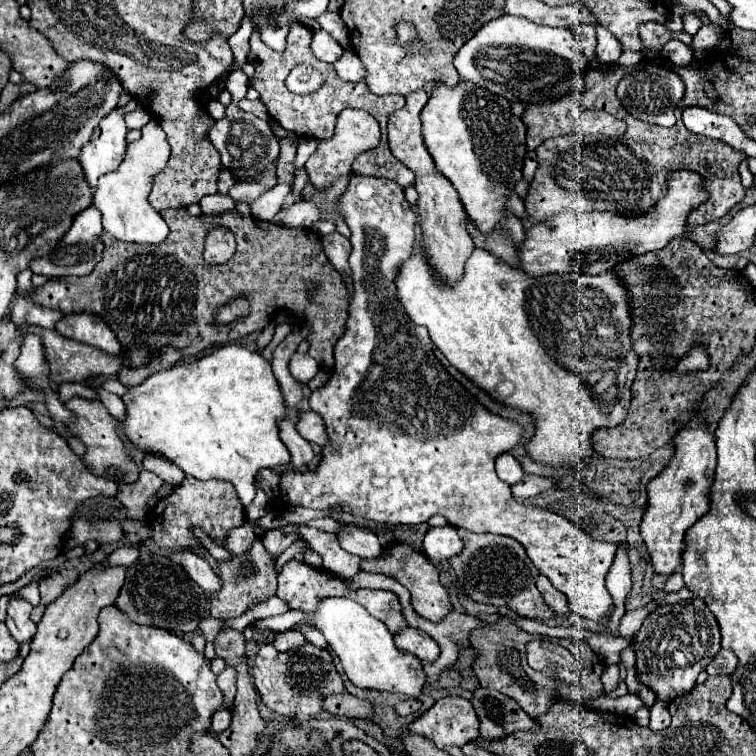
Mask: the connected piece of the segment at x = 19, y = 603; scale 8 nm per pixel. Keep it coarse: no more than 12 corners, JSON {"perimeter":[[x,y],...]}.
{"perimeter":[[15,593],[7,603],[5,625],[21,645],[37,627],[33,605]]}

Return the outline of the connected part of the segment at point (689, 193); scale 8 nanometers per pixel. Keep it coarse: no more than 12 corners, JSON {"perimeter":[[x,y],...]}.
{"perimeter":[[671,171],[647,213],[561,211],[525,229],[519,269],[607,273],[683,237],[707,199]]}

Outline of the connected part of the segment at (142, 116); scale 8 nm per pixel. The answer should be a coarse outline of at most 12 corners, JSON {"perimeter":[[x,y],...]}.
{"perimeter":[[145,109],[125,115],[127,129],[141,129],[151,115]]}

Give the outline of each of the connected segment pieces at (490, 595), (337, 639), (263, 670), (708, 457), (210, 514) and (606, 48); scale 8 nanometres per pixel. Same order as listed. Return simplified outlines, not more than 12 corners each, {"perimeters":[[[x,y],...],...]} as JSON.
{"perimeters":[[[459,529],[449,563],[473,601],[545,621],[539,577],[515,539]],[[329,597],[315,627],[359,689],[415,697],[423,663],[359,603]],[[261,645],[251,667],[263,705],[305,721],[345,691],[331,653]],[[697,411],[647,483],[641,537],[657,575],[679,571],[709,509],[715,439]],[[185,477],[149,511],[153,539],[199,547],[193,527],[219,545],[245,523],[227,481]],[[597,29],[597,55],[621,55],[623,47],[607,29]]]}

